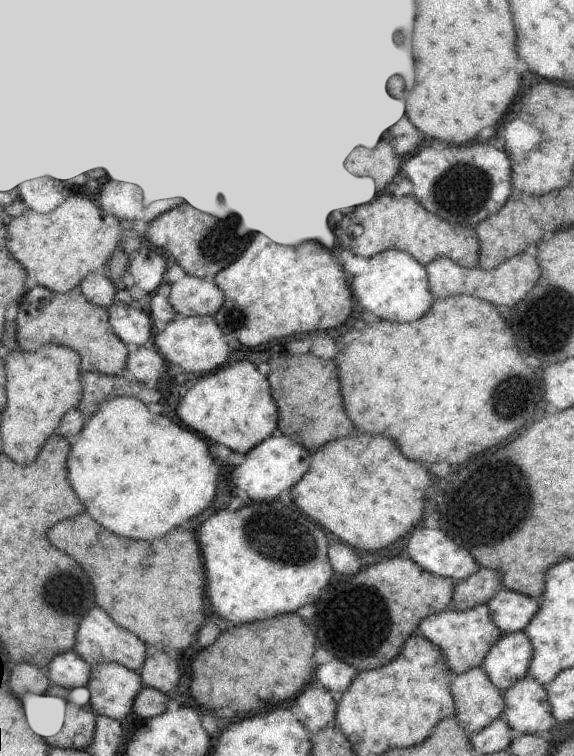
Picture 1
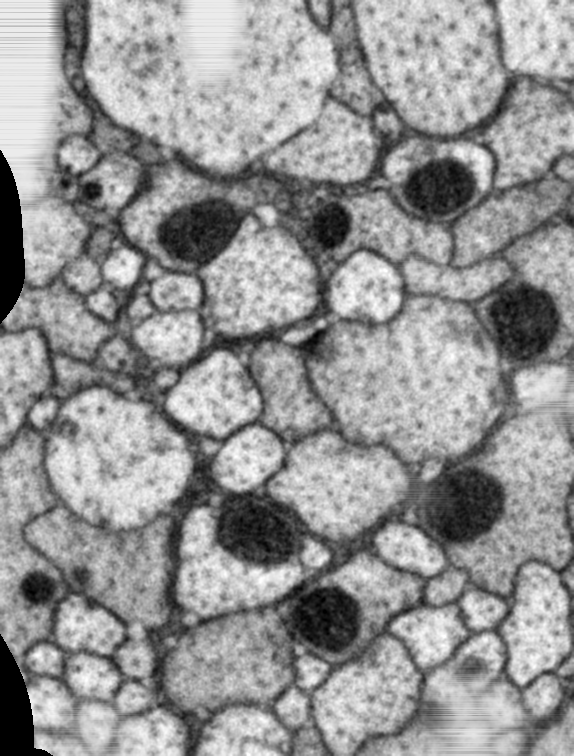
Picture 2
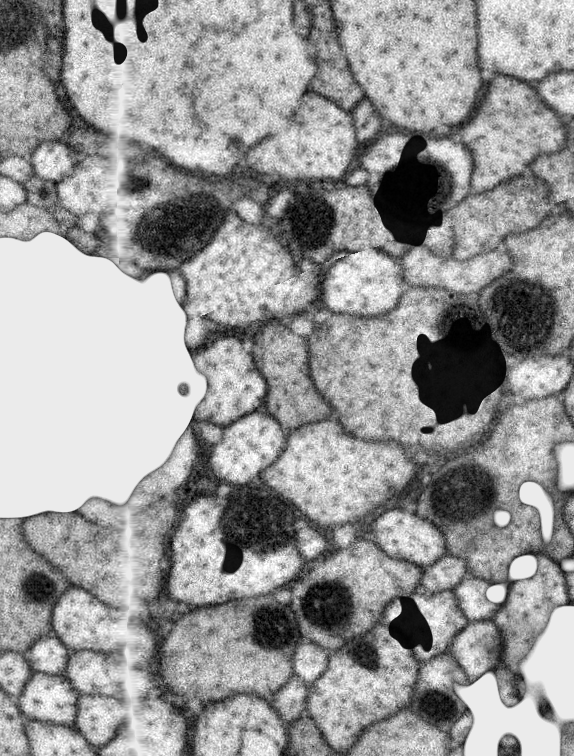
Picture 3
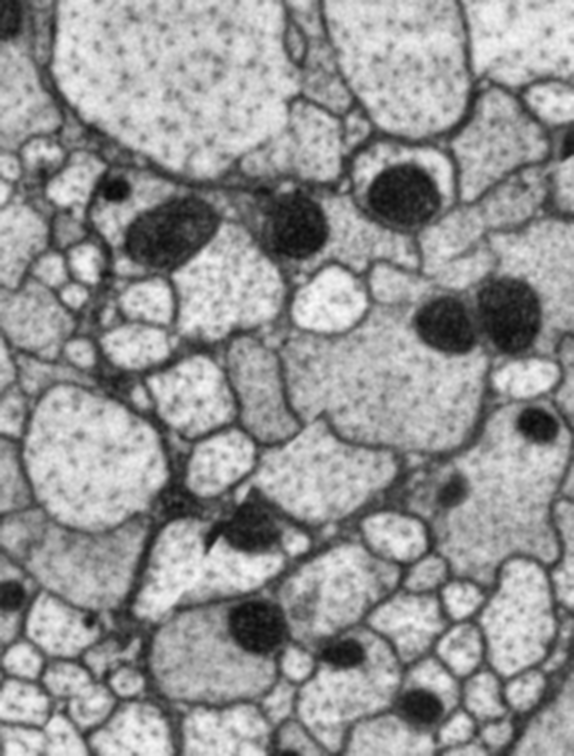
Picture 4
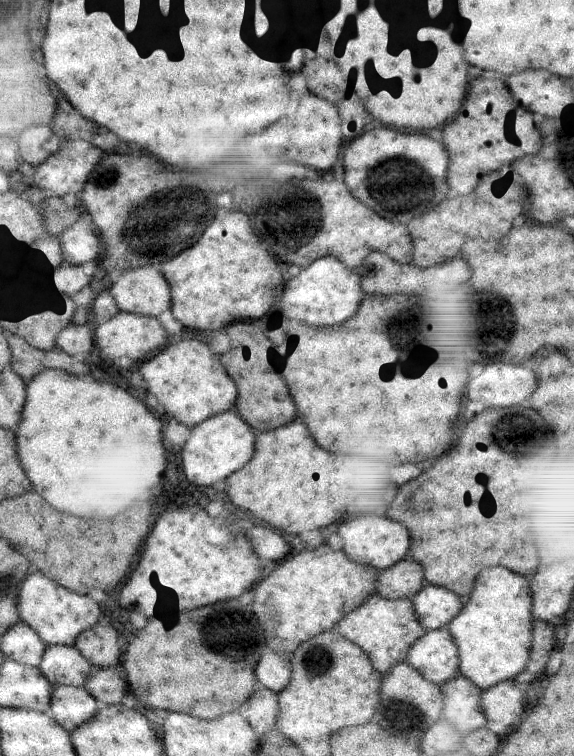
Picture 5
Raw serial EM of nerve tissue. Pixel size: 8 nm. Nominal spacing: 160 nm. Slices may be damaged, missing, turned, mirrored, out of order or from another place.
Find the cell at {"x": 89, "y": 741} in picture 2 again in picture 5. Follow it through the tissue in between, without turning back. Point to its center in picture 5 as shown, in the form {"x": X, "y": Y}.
{"x": 73, "y": 707}

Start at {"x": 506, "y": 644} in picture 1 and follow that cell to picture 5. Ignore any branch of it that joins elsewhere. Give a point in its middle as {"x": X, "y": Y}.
{"x": 436, "y": 655}

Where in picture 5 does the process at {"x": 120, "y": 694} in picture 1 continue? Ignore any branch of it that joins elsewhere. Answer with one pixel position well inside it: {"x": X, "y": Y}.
{"x": 64, "y": 665}

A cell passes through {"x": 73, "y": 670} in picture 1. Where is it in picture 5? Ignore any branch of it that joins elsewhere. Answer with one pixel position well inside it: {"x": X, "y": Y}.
{"x": 23, "y": 644}

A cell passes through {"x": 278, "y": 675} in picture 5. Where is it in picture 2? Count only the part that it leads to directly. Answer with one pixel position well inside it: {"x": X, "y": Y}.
{"x": 311, "y": 670}

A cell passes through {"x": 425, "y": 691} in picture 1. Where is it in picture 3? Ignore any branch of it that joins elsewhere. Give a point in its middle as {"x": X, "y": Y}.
{"x": 367, "y": 679}

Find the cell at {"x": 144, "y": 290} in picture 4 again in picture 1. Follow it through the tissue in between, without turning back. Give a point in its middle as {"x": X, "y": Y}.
{"x": 192, "y": 296}

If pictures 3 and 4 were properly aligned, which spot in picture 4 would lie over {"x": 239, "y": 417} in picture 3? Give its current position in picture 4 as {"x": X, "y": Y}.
{"x": 221, "y": 435}

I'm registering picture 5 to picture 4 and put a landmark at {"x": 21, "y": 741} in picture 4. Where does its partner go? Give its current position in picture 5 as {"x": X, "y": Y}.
{"x": 29, "y": 732}

